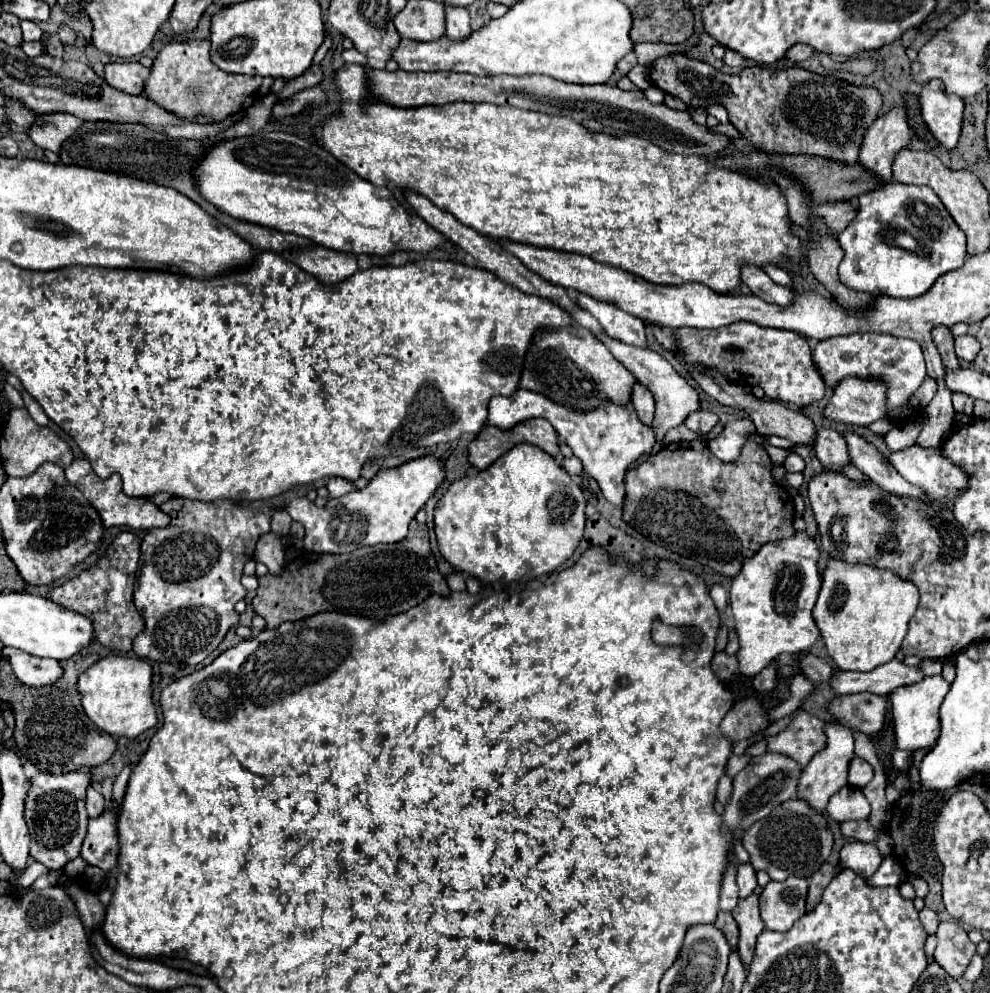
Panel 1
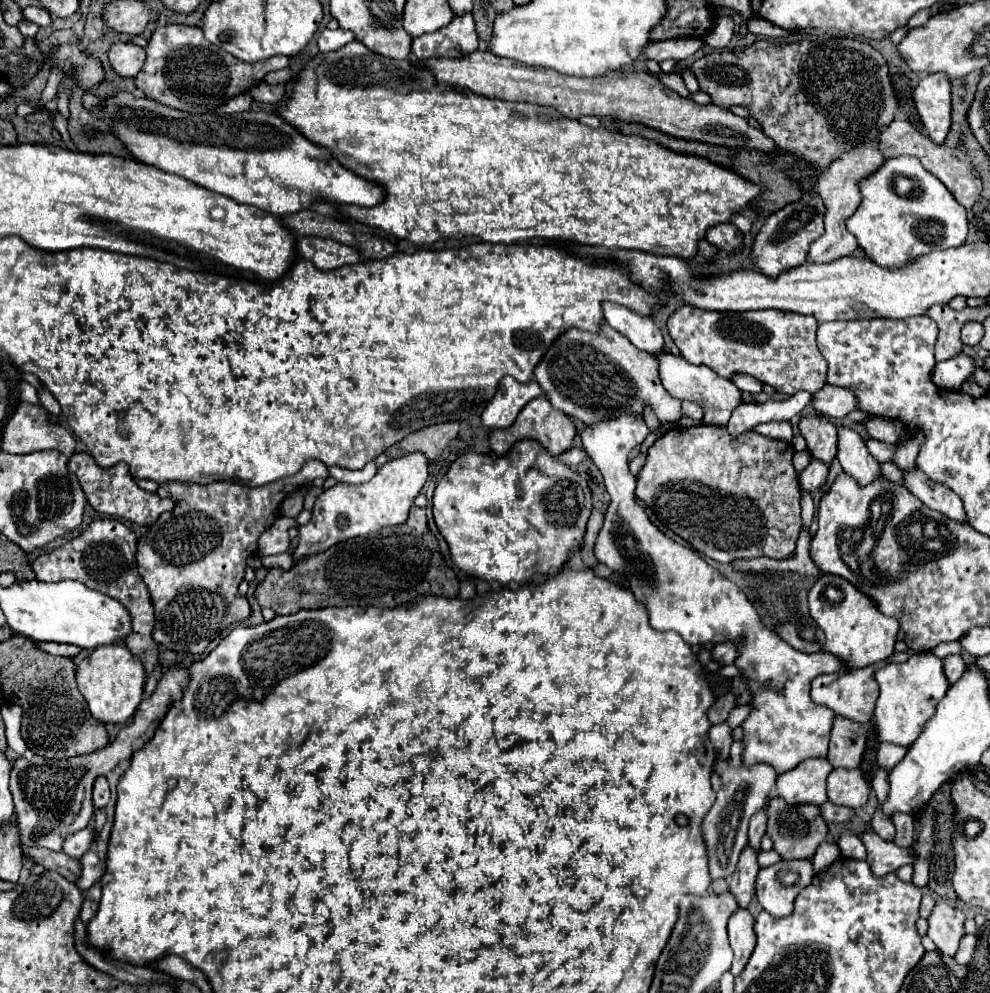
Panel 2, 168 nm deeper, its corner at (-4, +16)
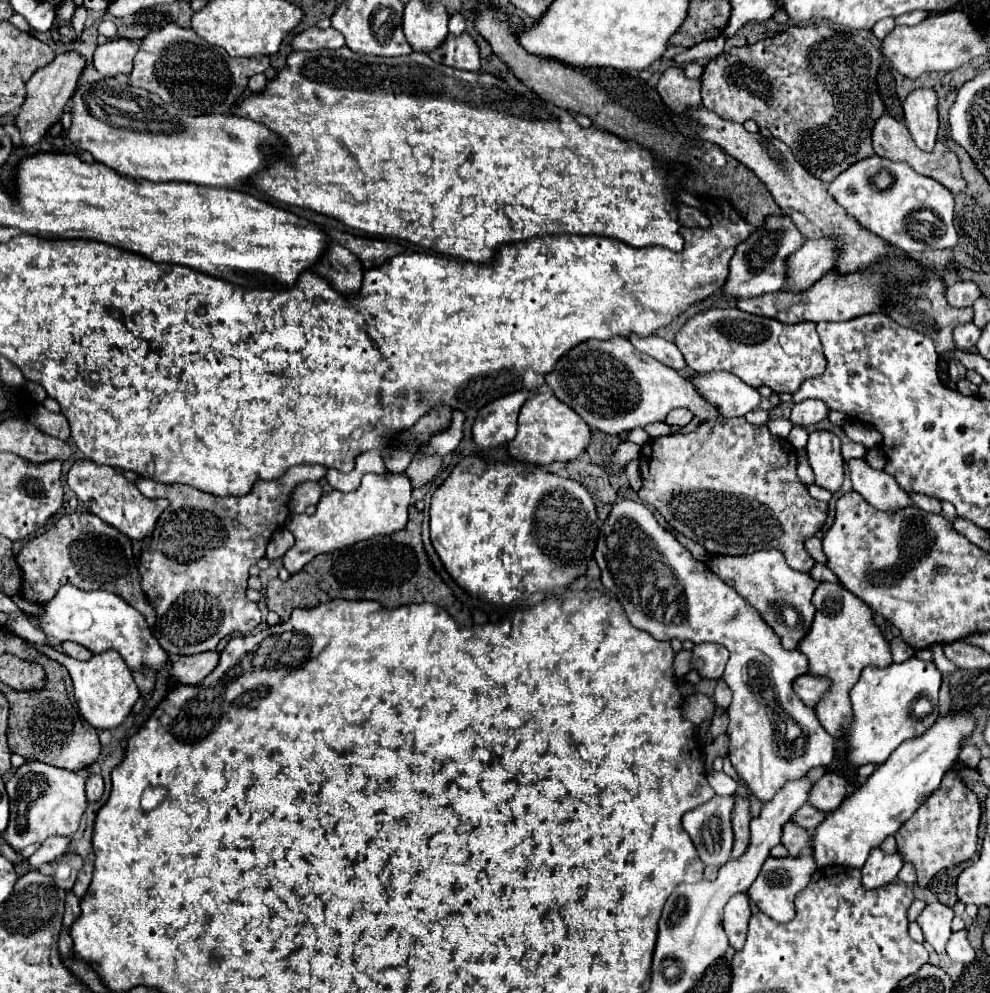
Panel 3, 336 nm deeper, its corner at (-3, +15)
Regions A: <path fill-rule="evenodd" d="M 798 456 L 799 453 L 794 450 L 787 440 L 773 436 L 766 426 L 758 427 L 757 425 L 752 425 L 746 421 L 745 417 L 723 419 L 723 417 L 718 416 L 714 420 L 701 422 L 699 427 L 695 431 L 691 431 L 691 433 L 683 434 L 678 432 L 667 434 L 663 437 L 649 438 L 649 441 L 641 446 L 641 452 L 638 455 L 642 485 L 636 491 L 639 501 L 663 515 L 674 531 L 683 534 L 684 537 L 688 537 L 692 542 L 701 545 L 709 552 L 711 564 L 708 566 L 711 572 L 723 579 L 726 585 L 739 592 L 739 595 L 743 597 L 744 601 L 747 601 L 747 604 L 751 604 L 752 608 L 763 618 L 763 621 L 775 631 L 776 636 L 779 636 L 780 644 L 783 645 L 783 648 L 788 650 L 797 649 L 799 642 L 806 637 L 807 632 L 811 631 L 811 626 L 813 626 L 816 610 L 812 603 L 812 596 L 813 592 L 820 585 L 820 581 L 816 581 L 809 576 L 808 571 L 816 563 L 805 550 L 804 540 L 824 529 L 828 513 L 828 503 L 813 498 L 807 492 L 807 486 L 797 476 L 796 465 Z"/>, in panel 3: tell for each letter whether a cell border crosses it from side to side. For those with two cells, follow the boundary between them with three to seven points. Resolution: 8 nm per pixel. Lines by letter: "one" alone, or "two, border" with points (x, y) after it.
A: two, border (710, 555), (746, 555), (758, 550), (776, 548), (794, 570), (807, 572)

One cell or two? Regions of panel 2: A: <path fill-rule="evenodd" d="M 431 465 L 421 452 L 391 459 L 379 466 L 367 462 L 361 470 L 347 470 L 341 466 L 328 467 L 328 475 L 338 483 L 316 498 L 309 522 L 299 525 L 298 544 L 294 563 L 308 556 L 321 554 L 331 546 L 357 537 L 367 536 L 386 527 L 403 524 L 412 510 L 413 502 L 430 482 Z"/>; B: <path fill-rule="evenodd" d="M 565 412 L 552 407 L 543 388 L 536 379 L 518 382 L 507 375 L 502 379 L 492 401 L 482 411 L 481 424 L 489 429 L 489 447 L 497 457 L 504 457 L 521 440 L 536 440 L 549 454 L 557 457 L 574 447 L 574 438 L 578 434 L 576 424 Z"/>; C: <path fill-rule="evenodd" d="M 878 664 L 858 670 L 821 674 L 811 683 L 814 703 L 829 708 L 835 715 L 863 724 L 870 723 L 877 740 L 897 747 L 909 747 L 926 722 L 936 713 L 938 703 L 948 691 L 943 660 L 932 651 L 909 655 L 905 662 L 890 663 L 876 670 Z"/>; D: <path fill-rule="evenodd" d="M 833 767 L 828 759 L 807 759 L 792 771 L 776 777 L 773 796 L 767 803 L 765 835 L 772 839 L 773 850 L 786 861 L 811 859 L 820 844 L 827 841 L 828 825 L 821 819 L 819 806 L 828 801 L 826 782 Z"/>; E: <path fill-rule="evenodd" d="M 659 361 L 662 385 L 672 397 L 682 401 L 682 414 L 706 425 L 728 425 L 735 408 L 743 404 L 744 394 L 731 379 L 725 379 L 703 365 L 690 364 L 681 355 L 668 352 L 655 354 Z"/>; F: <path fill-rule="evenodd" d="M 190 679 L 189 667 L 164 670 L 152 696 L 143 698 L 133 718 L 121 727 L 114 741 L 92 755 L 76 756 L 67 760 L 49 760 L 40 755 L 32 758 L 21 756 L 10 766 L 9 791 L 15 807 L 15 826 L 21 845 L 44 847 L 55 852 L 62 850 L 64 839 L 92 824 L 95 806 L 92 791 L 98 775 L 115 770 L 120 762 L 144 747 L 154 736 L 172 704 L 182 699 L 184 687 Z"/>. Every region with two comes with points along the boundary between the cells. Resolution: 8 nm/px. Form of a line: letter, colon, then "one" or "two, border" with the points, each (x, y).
A: two, border (378, 467), (373, 476), (363, 483), (338, 483)
B: two, border (544, 395), (534, 397), (517, 414), (509, 427), (496, 428), (489, 431)
C: two, border (876, 670), (873, 673), (873, 678), (878, 686), (878, 693), (871, 711), (870, 722)
D: two, border (773, 795), (782, 798), (790, 804), (813, 803), (818, 806)
E: two, border (682, 401), (694, 401), (703, 411), (702, 420)
F: one

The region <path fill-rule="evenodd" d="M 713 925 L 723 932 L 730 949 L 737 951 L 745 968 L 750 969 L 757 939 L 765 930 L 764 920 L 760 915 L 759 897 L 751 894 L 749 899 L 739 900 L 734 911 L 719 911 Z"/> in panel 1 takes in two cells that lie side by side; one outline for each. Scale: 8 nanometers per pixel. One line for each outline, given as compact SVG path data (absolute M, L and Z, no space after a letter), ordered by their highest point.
M751 894L749 899L739 900L737 908L731 912L739 928L737 953L746 969L750 969L755 955L756 942L764 933L764 920L760 915L759 897Z
M719 911L719 916L713 925L716 926L718 930L723 932L730 949L733 951L738 951L739 928L736 923L736 919L732 917L731 912Z

